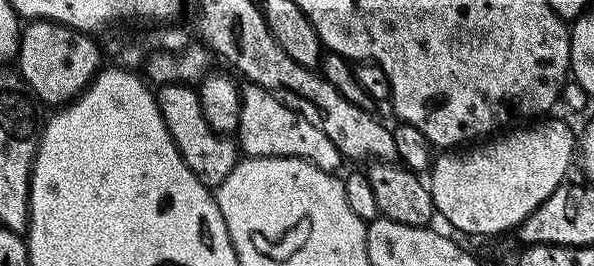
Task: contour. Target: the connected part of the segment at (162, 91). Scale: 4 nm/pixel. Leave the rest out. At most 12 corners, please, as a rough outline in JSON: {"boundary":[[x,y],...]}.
{"boundary":[[189,83],[156,86],[157,106],[187,167],[210,191],[239,145],[207,123]]}

